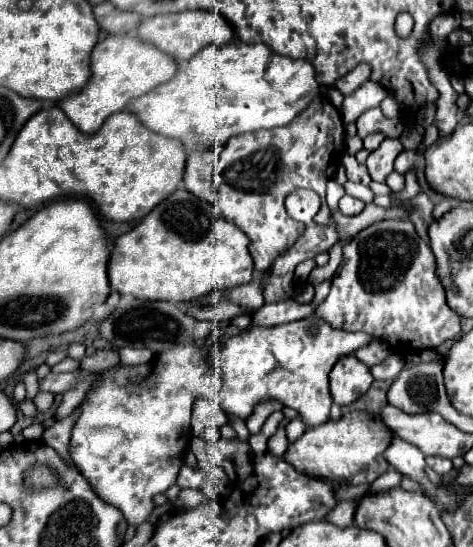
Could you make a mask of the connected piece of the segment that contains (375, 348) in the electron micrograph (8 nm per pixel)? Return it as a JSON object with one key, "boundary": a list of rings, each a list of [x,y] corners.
{"boundary":[[[373,340],[369,346],[363,346],[355,352],[355,356],[367,364],[367,366],[373,366],[373,364],[379,364],[381,360],[385,360],[385,356],[391,352],[389,344],[381,344],[379,340]]]}

